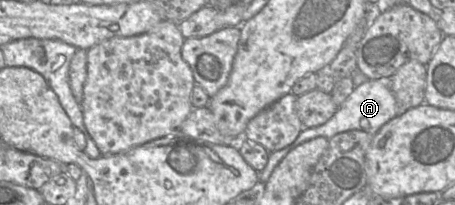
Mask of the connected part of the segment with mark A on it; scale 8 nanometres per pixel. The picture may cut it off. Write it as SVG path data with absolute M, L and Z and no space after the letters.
M359 70L355 71L351 75L351 78L355 86L354 91L326 123L317 127L304 128L295 141L289 146L270 153L265 168L259 173L259 187L269 180L275 167L298 145L316 137L331 139L336 134L350 130L362 130L368 134L374 135L384 124L400 114L399 107L389 87L388 81L369 80Z

